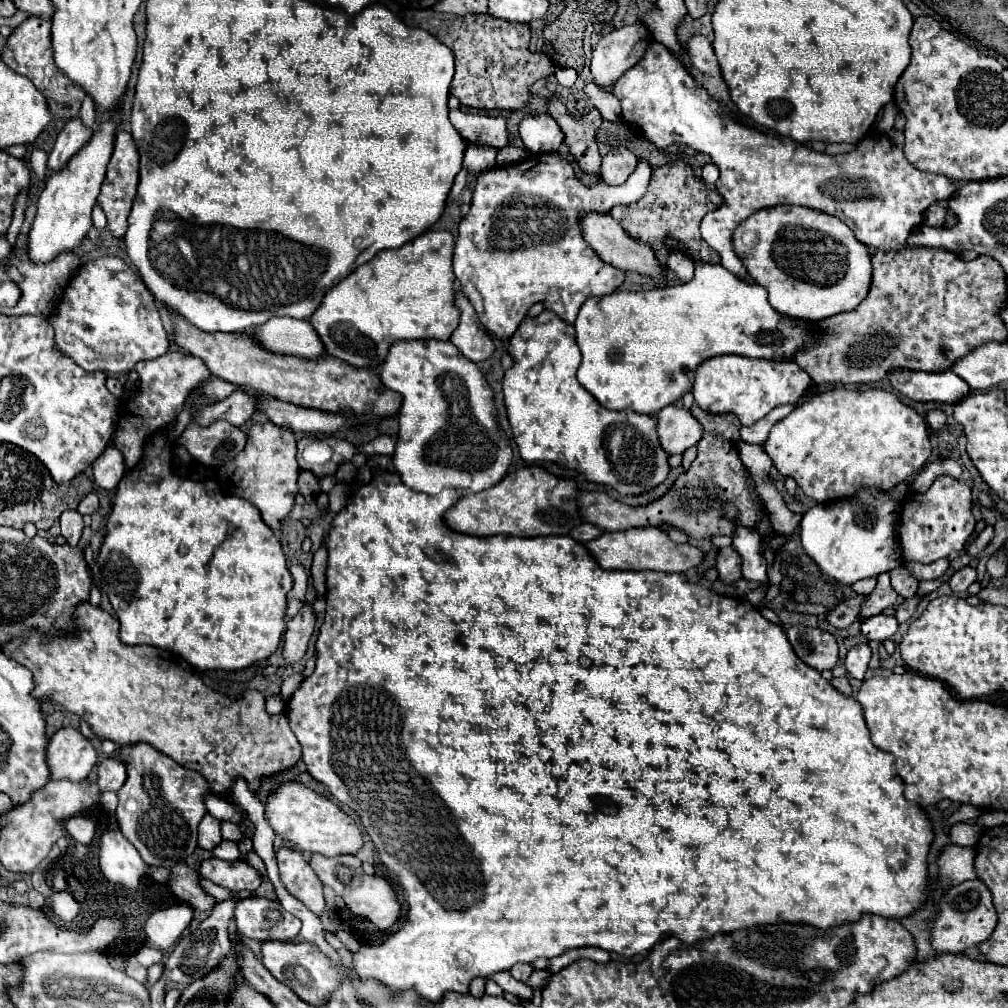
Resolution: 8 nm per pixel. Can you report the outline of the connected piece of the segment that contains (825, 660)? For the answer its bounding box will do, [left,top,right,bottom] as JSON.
[786,626,839,672]

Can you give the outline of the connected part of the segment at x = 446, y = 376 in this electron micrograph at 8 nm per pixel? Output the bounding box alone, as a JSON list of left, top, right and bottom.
[378,340,512,494]

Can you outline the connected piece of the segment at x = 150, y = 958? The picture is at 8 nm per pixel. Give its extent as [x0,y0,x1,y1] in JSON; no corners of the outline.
[136,948,162,968]

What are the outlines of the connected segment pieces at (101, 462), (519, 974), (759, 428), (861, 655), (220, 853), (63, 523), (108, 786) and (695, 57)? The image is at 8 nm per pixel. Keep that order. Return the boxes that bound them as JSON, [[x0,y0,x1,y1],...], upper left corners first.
[[92,444,126,490],[510,964,534,982],[740,404,794,444],[844,644,872,680],[212,840,240,861],[60,510,84,546],[96,758,126,792],[686,36,720,78]]

